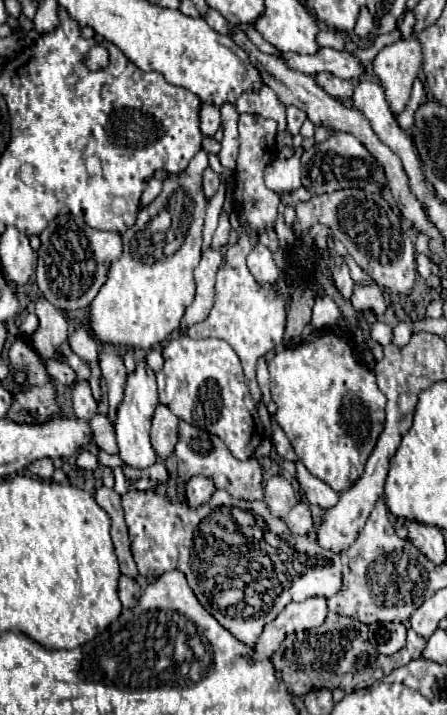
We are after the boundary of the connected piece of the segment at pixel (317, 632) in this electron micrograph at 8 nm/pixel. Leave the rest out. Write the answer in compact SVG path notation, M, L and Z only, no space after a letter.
M328 613L326 621L320 627L288 635L278 651L272 655L272 663L286 687L296 697L304 699L304 695L314 689L342 689L344 693L368 689L370 685L386 677L392 669L422 657L424 647L426 639L418 637L414 631L408 631L408 643L398 653L382 655L368 641L366 623L340 613Z

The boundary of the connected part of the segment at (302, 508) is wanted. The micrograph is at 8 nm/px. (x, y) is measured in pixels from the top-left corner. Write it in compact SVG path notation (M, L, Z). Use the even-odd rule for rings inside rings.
M298 501L298 503L292 507L292 511L288 513L286 523L288 523L288 529L290 529L292 533L296 533L296 535L306 535L306 533L314 527L308 505L302 503L302 501Z

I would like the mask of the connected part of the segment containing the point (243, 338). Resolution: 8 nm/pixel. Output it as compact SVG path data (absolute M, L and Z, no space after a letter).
M241 234L239 240L232 247L228 247L224 265L218 269L216 277L216 301L206 317L206 321L196 323L188 327L186 335L192 339L202 337L216 337L226 341L236 355L240 357L240 363L244 367L246 383L256 401L260 401L260 389L256 383L256 363L260 357L264 357L270 349L282 343L282 335L286 329L286 309L288 303L274 291L272 285L260 285L254 281L252 273L246 269L246 259L253 245L246 234Z

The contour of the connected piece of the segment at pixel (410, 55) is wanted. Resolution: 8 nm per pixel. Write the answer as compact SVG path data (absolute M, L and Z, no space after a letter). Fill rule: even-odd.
M412 33L410 41L396 41L384 47L374 59L374 71L386 85L386 97L390 97L390 107L400 113L412 91L412 83L422 67L422 49Z

